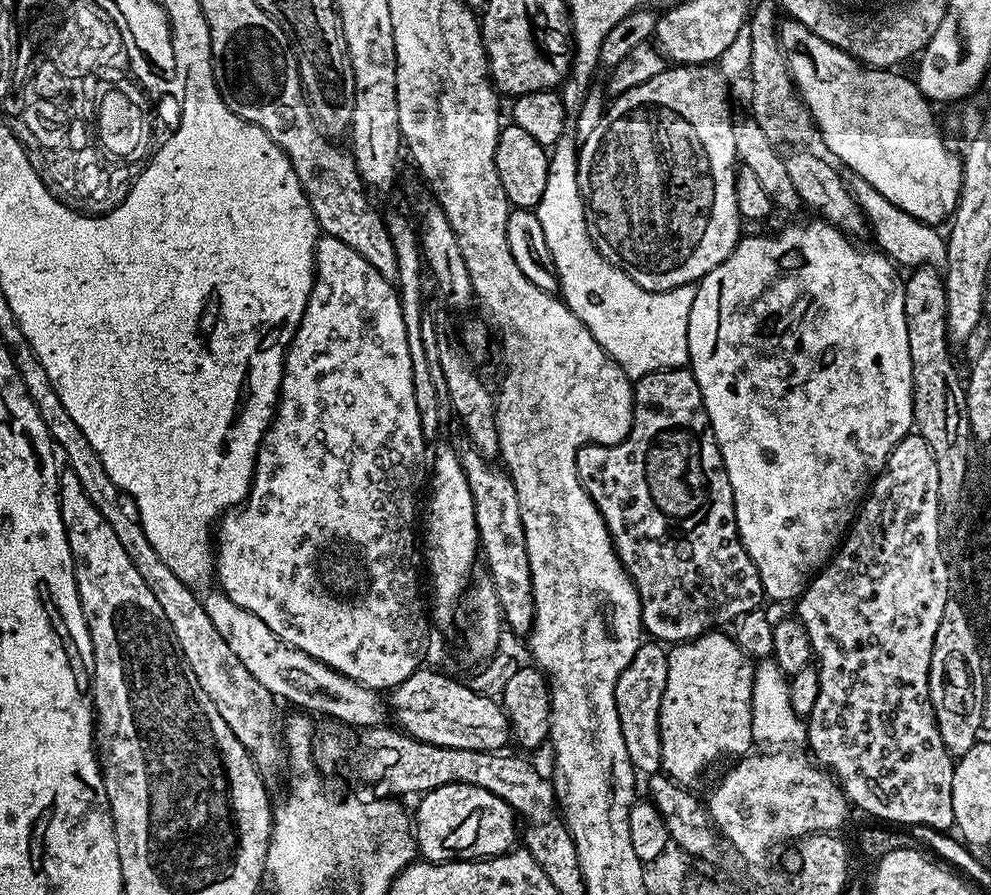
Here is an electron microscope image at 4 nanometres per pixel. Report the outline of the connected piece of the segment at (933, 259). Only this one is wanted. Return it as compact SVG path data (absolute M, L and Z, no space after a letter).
M853 179L850 187L856 194L856 201L864 209L864 214L868 217L871 229L874 232L876 230L876 240L881 244L877 245L897 265L908 264L907 266L919 266L930 264L940 266L945 263L946 240L943 235L939 236L936 233L939 231L933 225L923 224L918 218L906 214L906 210L902 210L898 206L894 206L894 202L882 198L882 194L878 194L878 190L874 190L874 186L870 186L862 179Z

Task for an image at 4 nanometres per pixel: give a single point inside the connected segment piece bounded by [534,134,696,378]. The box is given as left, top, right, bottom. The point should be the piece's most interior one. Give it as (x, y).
(643, 332)

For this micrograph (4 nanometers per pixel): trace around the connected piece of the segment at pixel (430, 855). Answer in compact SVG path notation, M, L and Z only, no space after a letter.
M447 784L431 788L414 808L414 835L419 855L425 861L483 860L511 852L516 844L517 813L498 794L469 784Z

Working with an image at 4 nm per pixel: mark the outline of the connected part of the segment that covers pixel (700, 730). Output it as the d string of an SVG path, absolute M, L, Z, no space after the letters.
M709 630L686 641L675 643L668 651L666 690L659 710L660 745L663 771L677 783L690 784L710 764L726 755L742 758L755 743L755 716L752 713L755 661L741 650L731 635Z

